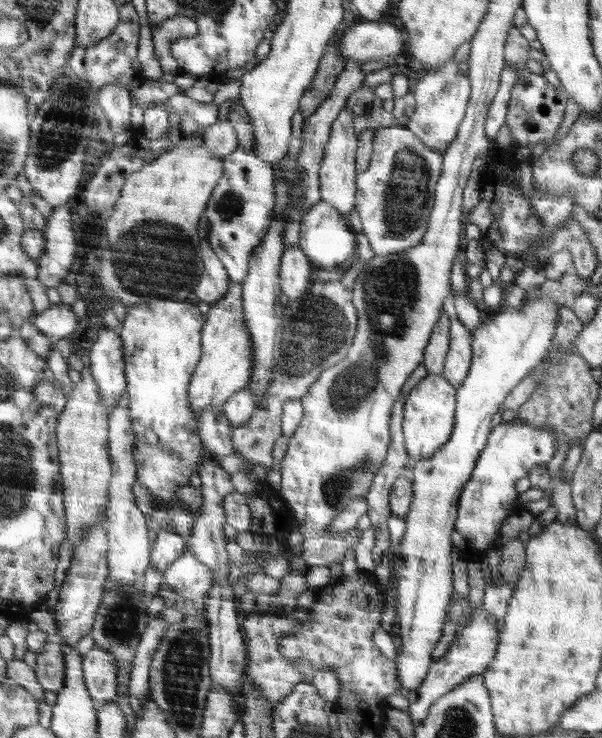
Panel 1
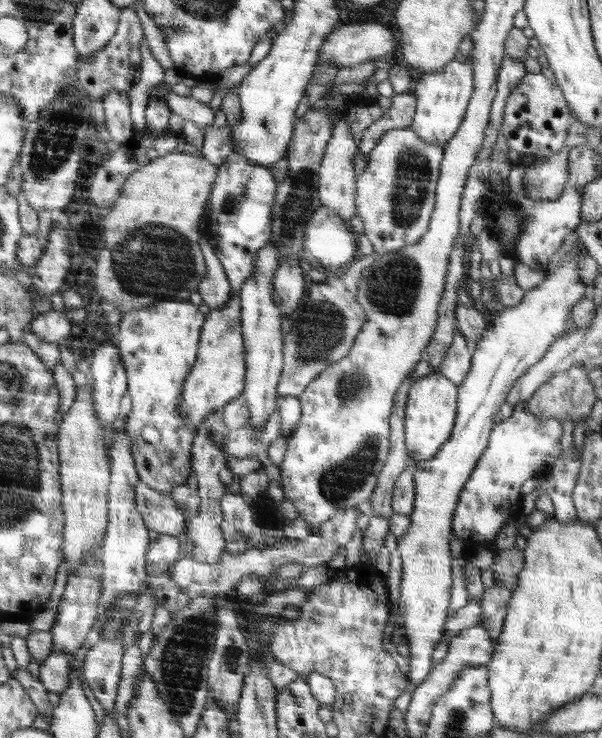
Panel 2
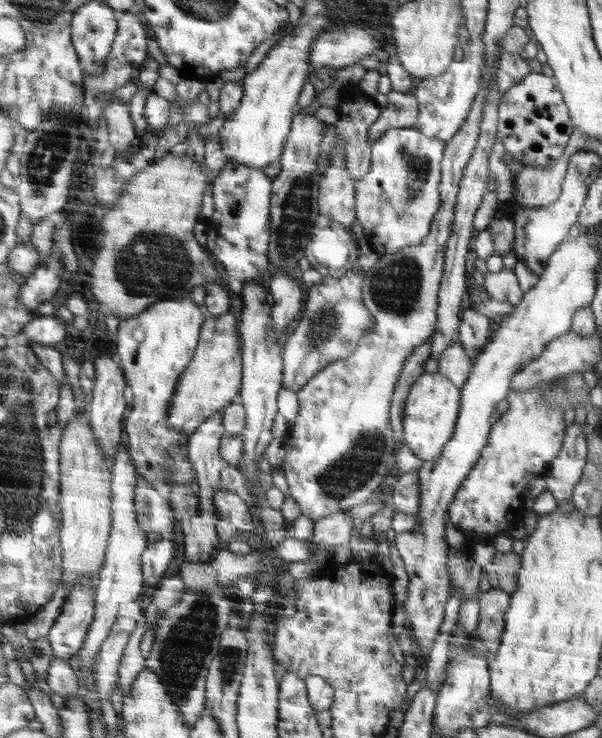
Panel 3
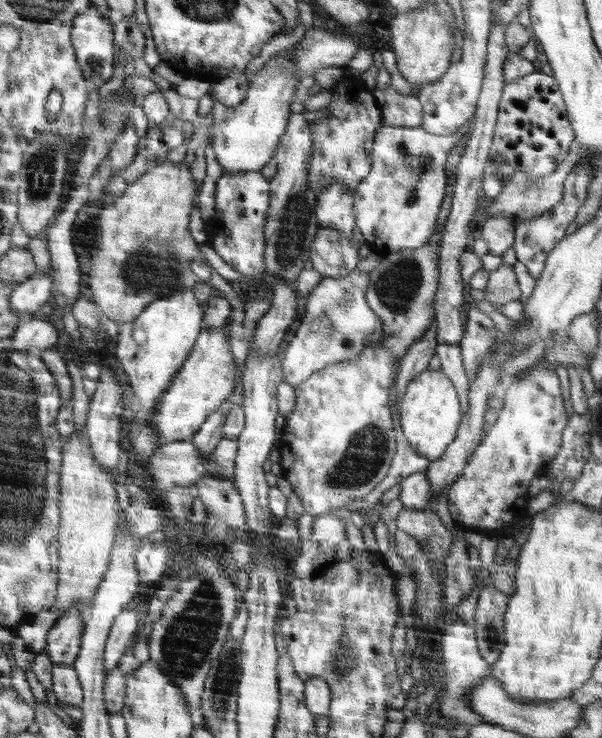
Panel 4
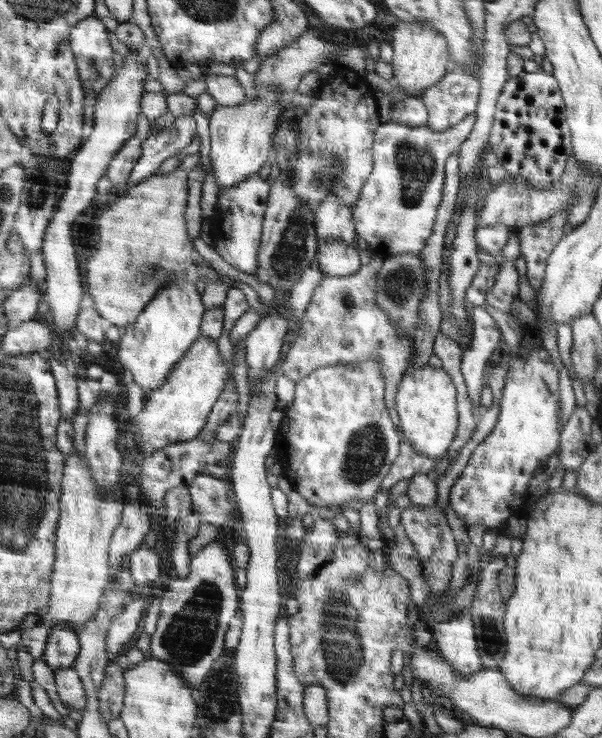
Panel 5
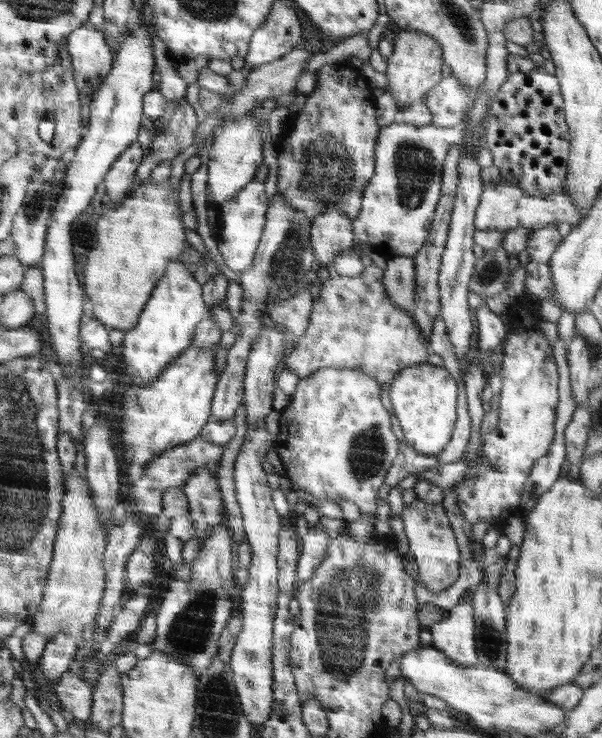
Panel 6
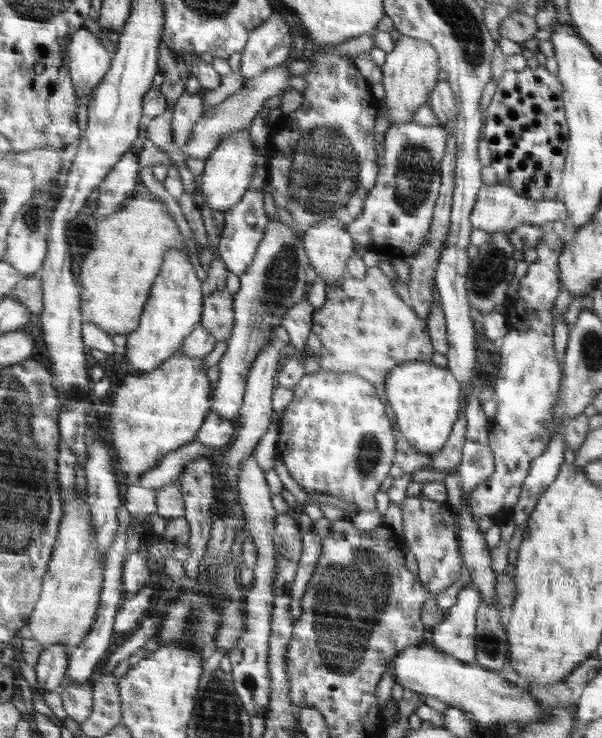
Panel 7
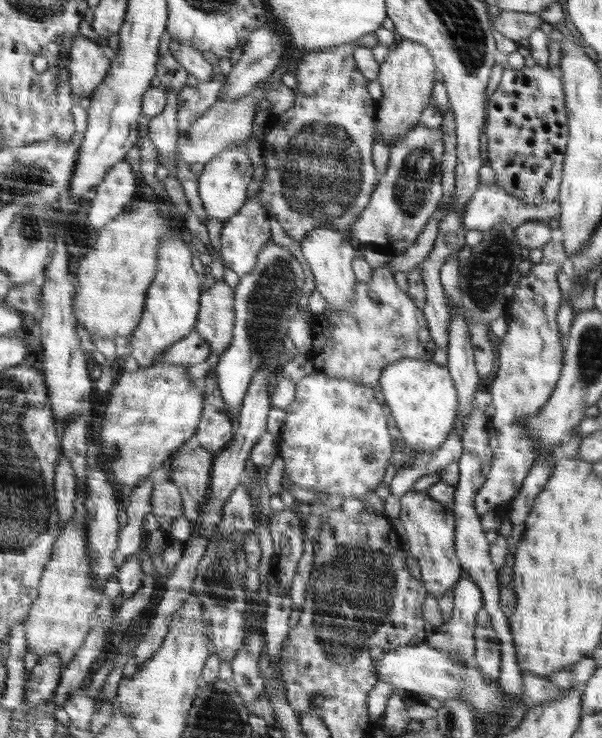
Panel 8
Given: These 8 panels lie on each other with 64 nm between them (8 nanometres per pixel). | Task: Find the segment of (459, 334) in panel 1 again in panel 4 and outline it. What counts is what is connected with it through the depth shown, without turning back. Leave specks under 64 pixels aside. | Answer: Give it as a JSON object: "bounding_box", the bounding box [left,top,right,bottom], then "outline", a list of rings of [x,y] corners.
{"bounding_box":[435,343,470,414],"outline":[[[451,343],[445,347],[439,347],[435,352],[441,364],[441,370],[454,383],[460,394],[460,402],[462,402],[462,413],[466,414],[468,410],[467,400],[468,391],[470,389],[469,376],[463,363],[462,348],[458,343]]]}

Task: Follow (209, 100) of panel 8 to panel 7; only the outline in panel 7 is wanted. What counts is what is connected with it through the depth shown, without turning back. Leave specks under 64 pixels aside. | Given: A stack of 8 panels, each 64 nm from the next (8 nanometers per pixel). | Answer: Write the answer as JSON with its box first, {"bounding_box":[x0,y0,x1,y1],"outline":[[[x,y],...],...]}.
{"bounding_box":[171,89,212,149],"outline":[[[200,89],[200,92],[196,93],[196,95],[190,95],[185,90],[175,102],[174,112],[171,114],[171,125],[173,144],[178,146],[178,148],[182,149],[185,142],[188,142],[196,121],[206,111],[202,103],[203,91],[212,89]]]}

